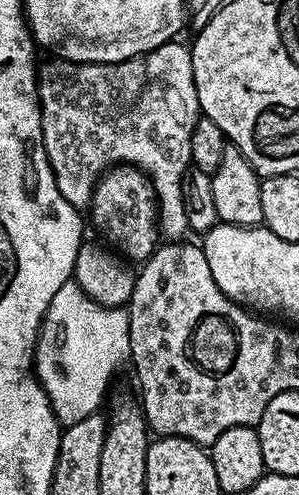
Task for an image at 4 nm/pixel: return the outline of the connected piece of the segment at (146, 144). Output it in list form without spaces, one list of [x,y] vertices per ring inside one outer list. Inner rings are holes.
[[[173,39],[149,53],[105,65],[96,65],[93,61],[51,59],[39,66],[36,78],[42,115],[42,139],[48,162],[54,171],[54,183],[58,183],[62,199],[66,199],[66,203],[75,209],[87,210],[92,202],[92,193],[105,172],[122,164],[136,166],[152,182],[159,204],[158,229],[172,243],[179,242],[183,238],[180,236],[189,232],[186,211],[182,207],[180,180],[191,166],[190,135],[194,135],[196,121],[202,116],[198,91],[194,87],[192,50],[187,44],[180,43]]]

